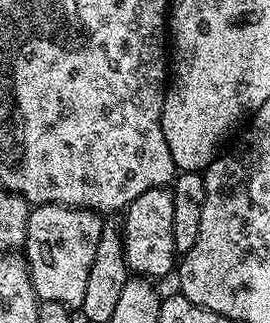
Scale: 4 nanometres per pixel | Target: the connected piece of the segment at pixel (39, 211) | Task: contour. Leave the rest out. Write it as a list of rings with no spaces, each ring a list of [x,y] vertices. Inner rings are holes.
[[[37,205],[32,208],[25,256],[31,282],[40,301],[56,301],[68,307],[82,306],[85,283],[89,283],[89,267],[93,267],[93,255],[97,255],[97,243],[101,239],[104,224],[104,218],[94,209],[76,209],[73,205]]]

